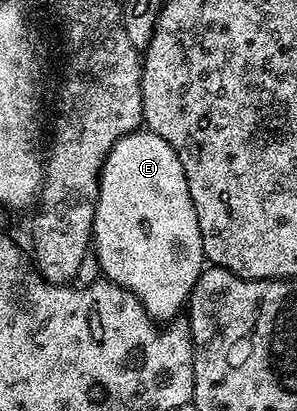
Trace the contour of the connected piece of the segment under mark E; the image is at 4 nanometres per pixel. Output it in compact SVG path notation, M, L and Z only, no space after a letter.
M137 131L114 143L100 170L100 194L92 220L91 240L94 253L96 249L96 257L100 260L100 269L104 272L101 274L113 285L129 289L153 321L171 322L179 314L176 312L187 306L194 283L198 283L206 268L206 258L198 215L190 199L190 187L186 183L182 163L166 139L151 131Z

